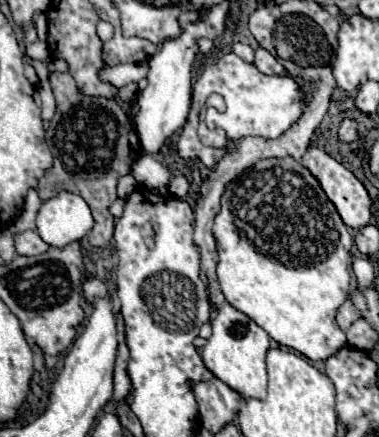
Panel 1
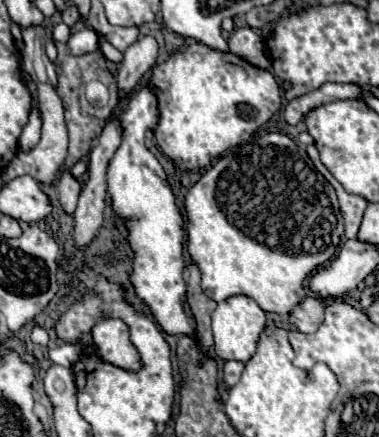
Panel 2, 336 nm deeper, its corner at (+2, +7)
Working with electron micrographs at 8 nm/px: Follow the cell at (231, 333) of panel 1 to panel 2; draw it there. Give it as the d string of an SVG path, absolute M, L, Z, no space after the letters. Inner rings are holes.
M232 295L218 303L212 313L212 333L214 333L214 351L218 351L220 359L236 359L248 361L256 351L256 341L264 329L266 313L258 307L252 297Z

